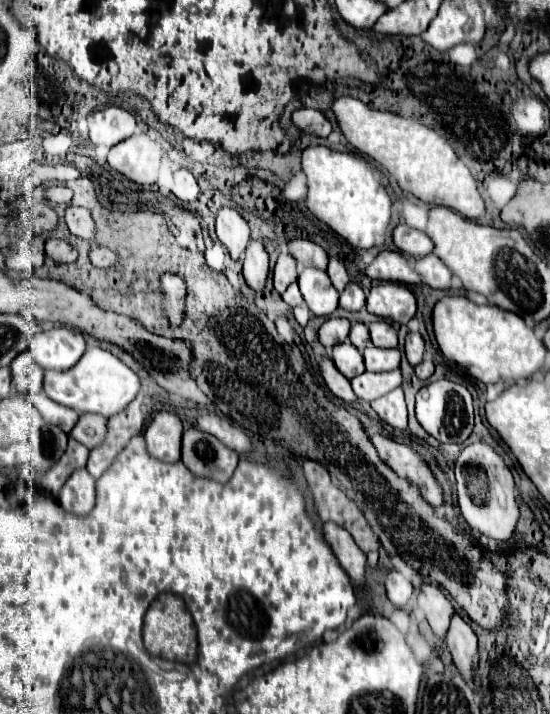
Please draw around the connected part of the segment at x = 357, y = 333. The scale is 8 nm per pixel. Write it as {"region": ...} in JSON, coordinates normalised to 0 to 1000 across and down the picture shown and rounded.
{"region":[[[644,451],[636,459],[636,476],[651,490],[662,490],[662,485],[673,479],[673,468],[669,468],[669,457],[658,451]]]}

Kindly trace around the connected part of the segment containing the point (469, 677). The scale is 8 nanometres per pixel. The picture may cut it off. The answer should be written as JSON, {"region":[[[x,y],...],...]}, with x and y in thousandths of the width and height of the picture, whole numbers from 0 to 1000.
{"region":[[[833,860],[822,866],[822,874],[818,874],[818,882],[811,891],[811,902],[822,913],[825,930],[829,930],[833,941],[840,944],[840,950],[847,955],[858,955],[865,936],[869,936],[869,927],[865,927],[869,896],[865,896],[865,888],[855,880],[855,874],[847,874]]]}

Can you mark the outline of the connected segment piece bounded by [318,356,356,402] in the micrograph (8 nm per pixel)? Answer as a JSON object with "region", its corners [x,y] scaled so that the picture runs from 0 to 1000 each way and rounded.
{"region":[[[585,499],[585,501],[578,504],[578,513],[582,513],[585,529],[589,529],[596,546],[600,546],[607,555],[615,555],[615,557],[622,557],[622,560],[629,560],[629,563],[647,563],[647,552],[640,549],[633,529],[625,529],[625,527],[611,518],[611,513],[607,513],[607,507],[604,507],[600,499]]]}

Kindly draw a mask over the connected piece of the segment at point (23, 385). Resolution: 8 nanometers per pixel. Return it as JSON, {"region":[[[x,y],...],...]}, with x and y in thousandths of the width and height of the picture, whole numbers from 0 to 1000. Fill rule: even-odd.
{"region":[[[51,490],[33,496],[29,504],[22,504],[18,518],[22,518],[25,543],[36,552],[69,552],[76,546],[80,518],[62,507],[62,501]]]}

